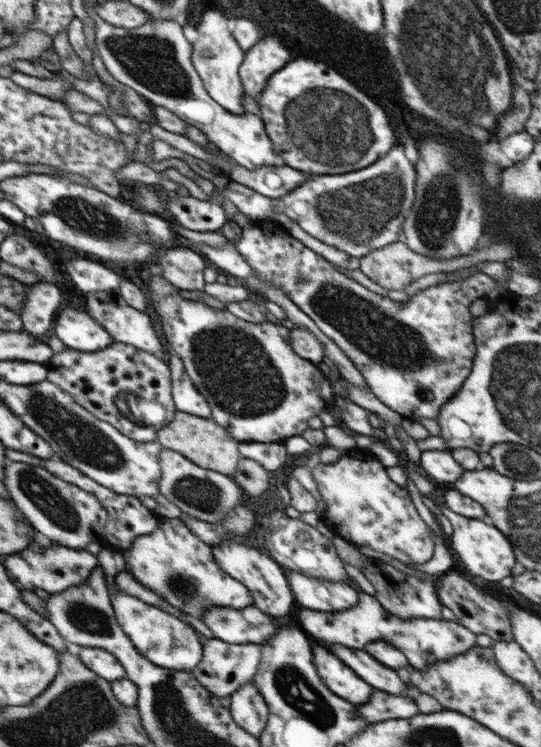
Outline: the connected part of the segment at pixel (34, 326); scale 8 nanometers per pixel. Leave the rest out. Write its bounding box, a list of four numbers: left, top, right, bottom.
[19,282,60,336]

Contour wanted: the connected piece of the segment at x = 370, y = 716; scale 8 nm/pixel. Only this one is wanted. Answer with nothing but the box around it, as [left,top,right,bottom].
[355,690,420,722]

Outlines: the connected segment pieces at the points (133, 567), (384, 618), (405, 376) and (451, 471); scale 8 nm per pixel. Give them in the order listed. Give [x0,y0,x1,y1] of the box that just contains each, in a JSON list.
[[120,518,253,620],[298,592,476,670],[234,218,509,420],[420,449,462,482]]

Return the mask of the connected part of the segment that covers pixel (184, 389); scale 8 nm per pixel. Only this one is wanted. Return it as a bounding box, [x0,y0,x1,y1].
[167,353,212,419]

